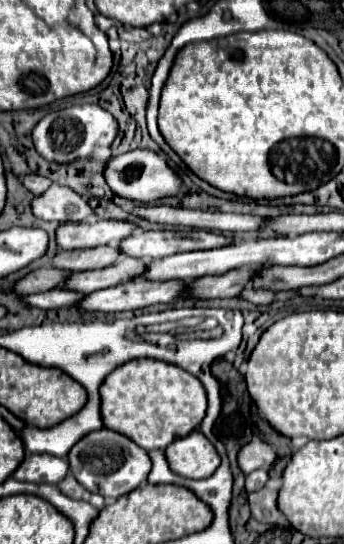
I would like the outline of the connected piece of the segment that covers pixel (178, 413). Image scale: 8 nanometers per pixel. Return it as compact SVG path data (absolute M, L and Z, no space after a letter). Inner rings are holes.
M129 360L117 366L101 384L101 416L105 428L129 436L145 450L165 450L173 440L199 428L207 412L203 384L187 370L163 360Z

